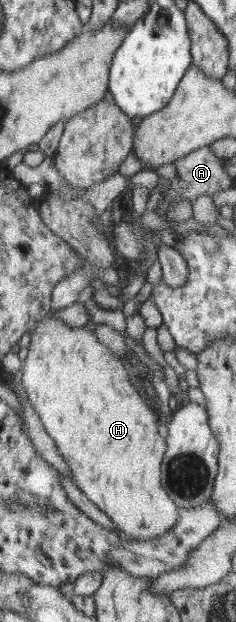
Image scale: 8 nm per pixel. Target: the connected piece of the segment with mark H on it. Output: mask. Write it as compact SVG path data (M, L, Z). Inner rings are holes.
M49 312L31 333L28 354L22 367L22 385L28 401L48 436L54 439L73 482L78 489L104 511L113 527L129 539L148 541L164 536L179 519L179 507L168 497L161 484L161 464L166 441L159 435L152 405L130 381L124 363L106 345L98 342L95 331L70 327L55 312Z

